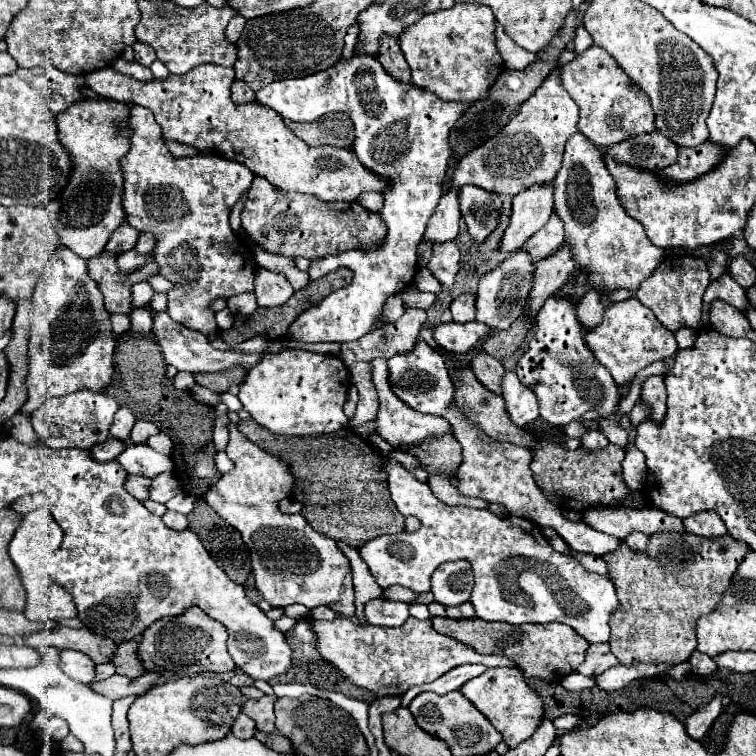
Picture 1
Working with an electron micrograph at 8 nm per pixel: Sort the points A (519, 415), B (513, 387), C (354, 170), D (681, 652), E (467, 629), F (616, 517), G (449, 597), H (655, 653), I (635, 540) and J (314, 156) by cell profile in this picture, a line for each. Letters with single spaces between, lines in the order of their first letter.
A B
C J
D H
E
F
G
I

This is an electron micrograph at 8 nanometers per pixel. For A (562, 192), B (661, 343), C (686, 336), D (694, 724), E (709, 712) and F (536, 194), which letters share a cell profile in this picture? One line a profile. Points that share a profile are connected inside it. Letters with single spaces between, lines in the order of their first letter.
A
B
C
D E
F

